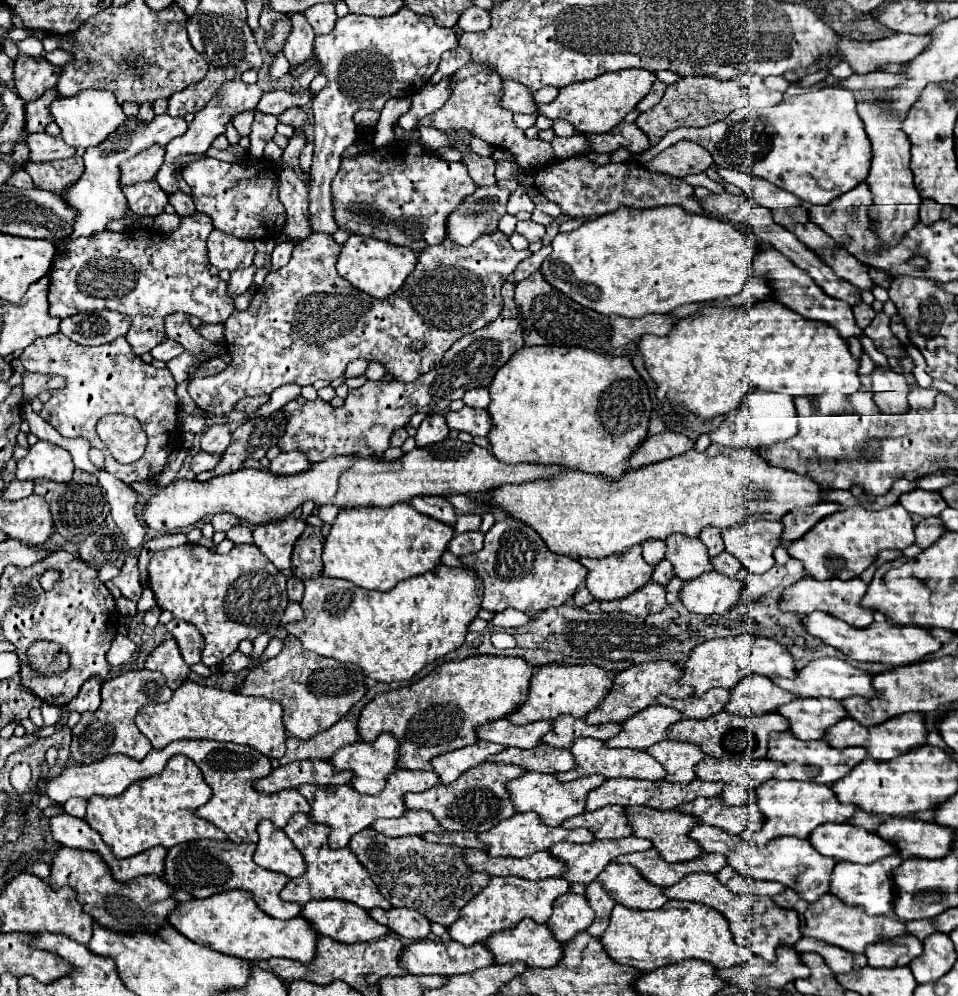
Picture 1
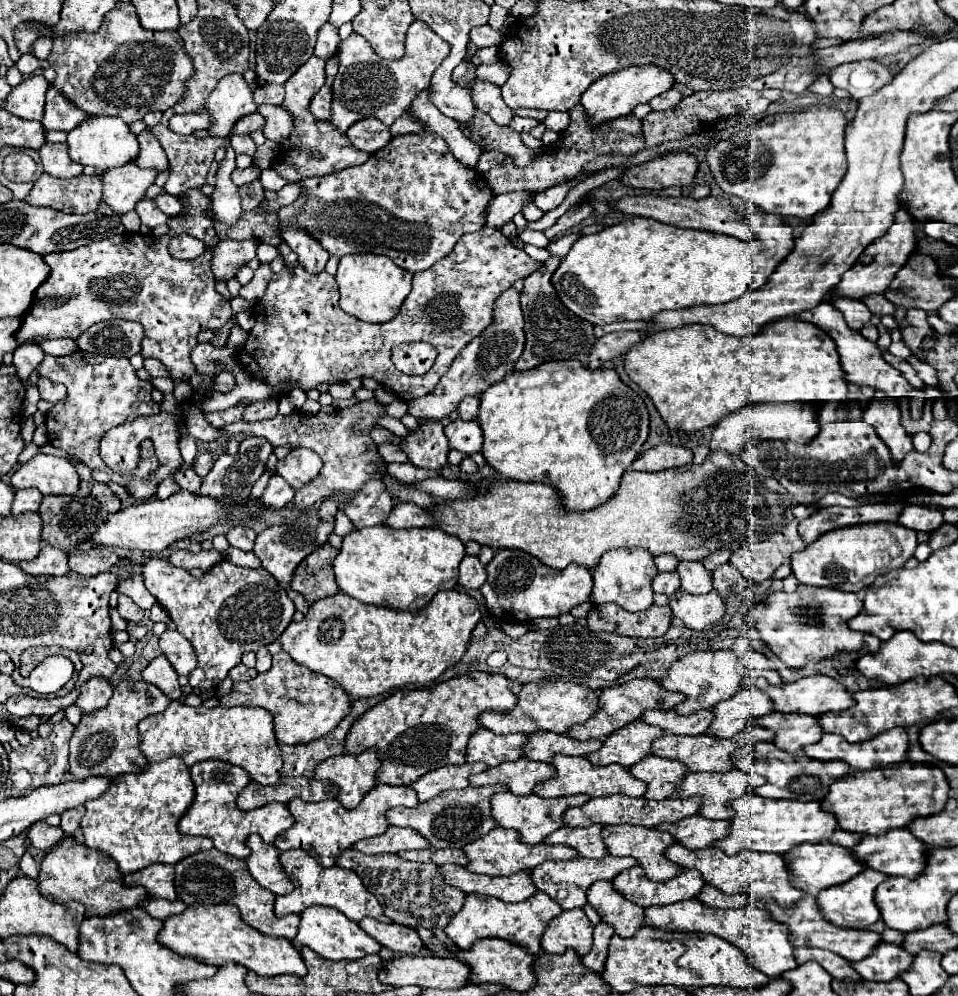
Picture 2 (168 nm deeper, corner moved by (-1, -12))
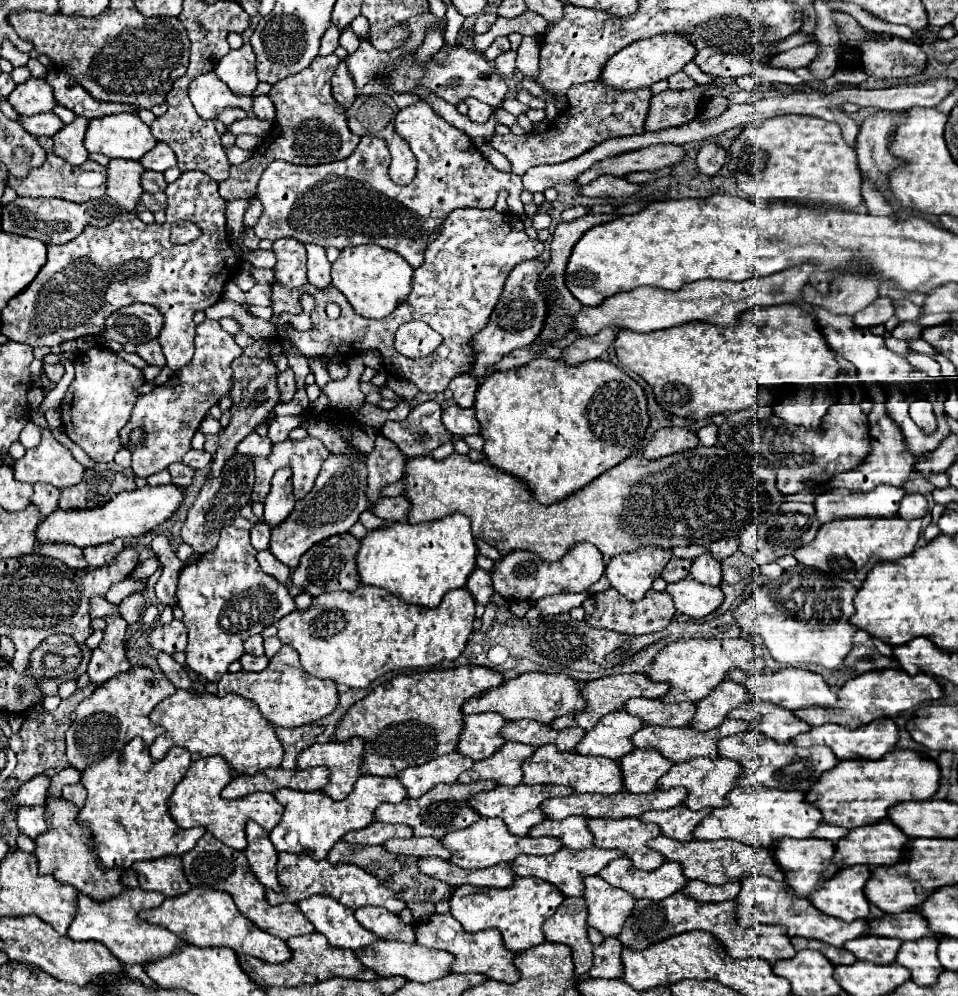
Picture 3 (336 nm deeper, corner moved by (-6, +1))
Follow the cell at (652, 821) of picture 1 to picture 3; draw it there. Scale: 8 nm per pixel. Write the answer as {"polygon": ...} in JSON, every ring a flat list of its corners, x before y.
{"polygon":[[590,818,586,824,594,836,596,848,622,850,624,856,630,858,634,868,638,870,656,870,664,862,664,858,660,858,654,850,646,846,650,838,656,838,660,834,660,828,656,824,644,824,638,818]]}

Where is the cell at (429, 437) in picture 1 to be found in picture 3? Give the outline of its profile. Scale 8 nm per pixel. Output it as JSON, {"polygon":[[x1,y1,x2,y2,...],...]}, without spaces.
{"polygon":[[430,400,412,408,406,420,386,422,382,426,382,434,392,440,408,458,430,456,432,450,452,438,440,416,440,404]]}

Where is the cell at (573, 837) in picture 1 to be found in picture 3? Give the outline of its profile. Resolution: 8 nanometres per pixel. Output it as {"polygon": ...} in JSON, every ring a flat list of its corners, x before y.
{"polygon":[[480,818,478,822,474,822,472,826,464,828,464,830,448,832,440,842,452,854,448,862,452,862,454,866,464,868,464,870,488,868,488,866,494,866,498,862,512,862,520,854,548,856,548,854,554,854,562,847,558,839,552,837,530,838,530,836,524,836,524,838,516,838,508,832,506,824,498,818,494,818,494,820,492,818]]}

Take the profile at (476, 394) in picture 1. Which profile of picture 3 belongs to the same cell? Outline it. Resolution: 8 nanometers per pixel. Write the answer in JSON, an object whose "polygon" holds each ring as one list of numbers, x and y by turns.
{"polygon":[[460,374,450,380,448,388,452,390,452,398,460,408,472,408,474,404,474,394,478,388,478,380,472,374]]}

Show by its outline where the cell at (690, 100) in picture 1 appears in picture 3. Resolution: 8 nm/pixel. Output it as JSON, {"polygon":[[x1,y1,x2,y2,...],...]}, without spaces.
{"polygon":[[696,86,692,90,666,90,652,96,644,128,648,132,658,132,692,122,704,100,704,90,704,86]]}

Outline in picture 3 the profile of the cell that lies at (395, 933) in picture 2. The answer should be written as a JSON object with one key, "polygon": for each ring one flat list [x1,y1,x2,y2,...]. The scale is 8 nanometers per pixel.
{"polygon":[[362,906,356,910,356,920,370,932,374,932,380,940,394,942,414,942,412,926,404,924,400,916,378,908,378,906]]}

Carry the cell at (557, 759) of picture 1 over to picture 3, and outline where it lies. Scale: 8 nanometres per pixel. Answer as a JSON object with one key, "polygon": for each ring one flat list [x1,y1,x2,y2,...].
{"polygon":[[506,742,498,752,490,758,474,762,474,766,460,774,458,782,468,784,476,780,494,780,502,786,518,786,522,782,520,764,534,752,528,744,520,742]]}

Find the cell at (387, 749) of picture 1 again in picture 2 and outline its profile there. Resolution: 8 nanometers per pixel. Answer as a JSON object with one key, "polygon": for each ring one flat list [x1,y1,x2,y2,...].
{"polygon":[[373,749,361,755,339,755,325,759,315,769,315,779,333,781,339,791,339,801,345,809,355,809,361,799,377,785,379,757]]}

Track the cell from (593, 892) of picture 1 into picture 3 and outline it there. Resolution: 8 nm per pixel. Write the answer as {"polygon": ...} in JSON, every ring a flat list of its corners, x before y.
{"polygon":[[606,938,604,944,594,948,594,964,590,968,592,978,622,978,622,944,616,938]]}

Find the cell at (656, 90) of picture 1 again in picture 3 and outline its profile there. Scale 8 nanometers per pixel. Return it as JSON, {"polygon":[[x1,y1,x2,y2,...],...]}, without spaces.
{"polygon":[[676,72,676,74,672,74,672,76,668,78,668,82,670,82,670,88,672,88,672,90,686,90,686,88,694,88,694,86,696,86,696,82,694,82,686,72]]}

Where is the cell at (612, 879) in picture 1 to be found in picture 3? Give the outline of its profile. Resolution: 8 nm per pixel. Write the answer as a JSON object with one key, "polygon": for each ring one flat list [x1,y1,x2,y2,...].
{"polygon":[[600,876,584,878,584,896,588,908,588,926,596,928,604,938,618,936,626,916,634,908,634,898,610,886]]}

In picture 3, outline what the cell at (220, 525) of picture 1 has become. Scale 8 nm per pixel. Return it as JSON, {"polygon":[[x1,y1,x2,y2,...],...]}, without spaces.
{"polygon":[[256,522,256,526,250,532,250,538,256,550,268,550,270,548,270,526,264,522]]}

